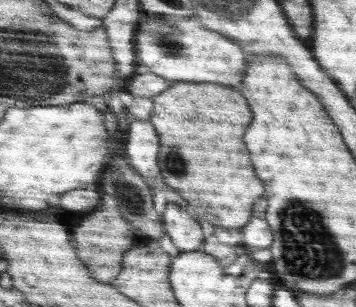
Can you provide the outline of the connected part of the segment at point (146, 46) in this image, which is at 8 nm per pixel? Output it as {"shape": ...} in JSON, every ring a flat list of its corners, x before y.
{"shape":[[143,16,137,26,135,46,136,62,149,66,151,73,163,76,167,80,217,82,233,86,239,84,245,74,247,56,237,43,205,28,204,25,197,24,197,20,183,19,177,24,171,24,167,20]]}

